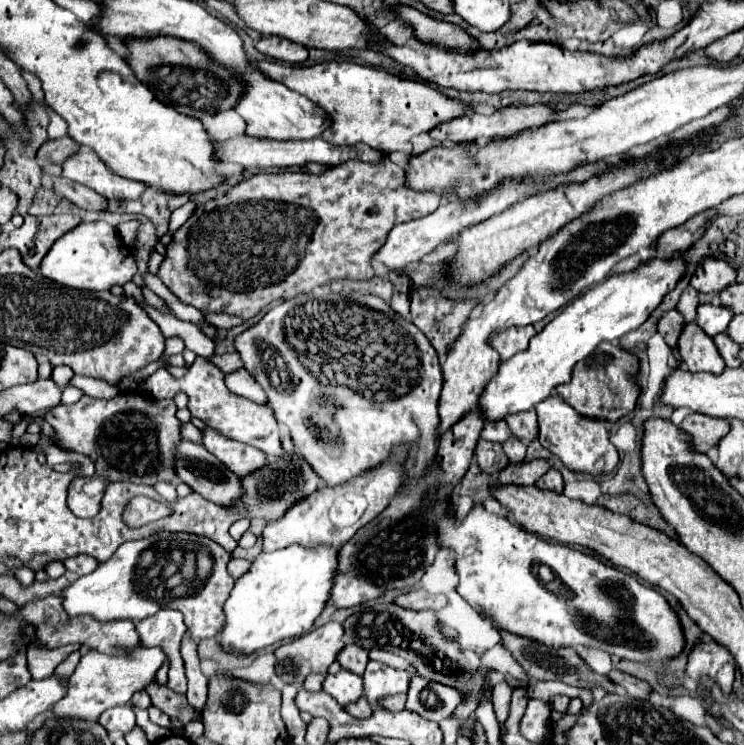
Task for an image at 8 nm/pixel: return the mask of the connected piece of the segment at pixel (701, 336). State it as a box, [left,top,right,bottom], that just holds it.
[678,322,724,372]

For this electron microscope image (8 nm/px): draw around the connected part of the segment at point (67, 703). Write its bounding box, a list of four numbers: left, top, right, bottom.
[52,648,166,720]

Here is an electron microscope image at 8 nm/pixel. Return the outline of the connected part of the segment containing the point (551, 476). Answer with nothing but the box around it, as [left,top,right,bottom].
[536,468,564,492]

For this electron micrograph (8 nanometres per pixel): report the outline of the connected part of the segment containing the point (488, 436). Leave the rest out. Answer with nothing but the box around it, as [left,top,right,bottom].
[482,420,510,444]

